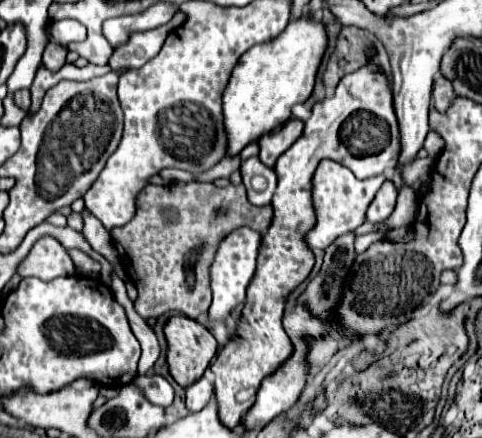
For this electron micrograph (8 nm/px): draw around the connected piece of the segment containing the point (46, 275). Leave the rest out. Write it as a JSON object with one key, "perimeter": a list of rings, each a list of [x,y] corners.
{"perimeter":[[[40,237],[26,259],[18,265],[16,273],[20,277],[40,277],[44,281],[52,281],[56,277],[74,275],[74,263],[68,257],[66,249],[54,237]]]}

